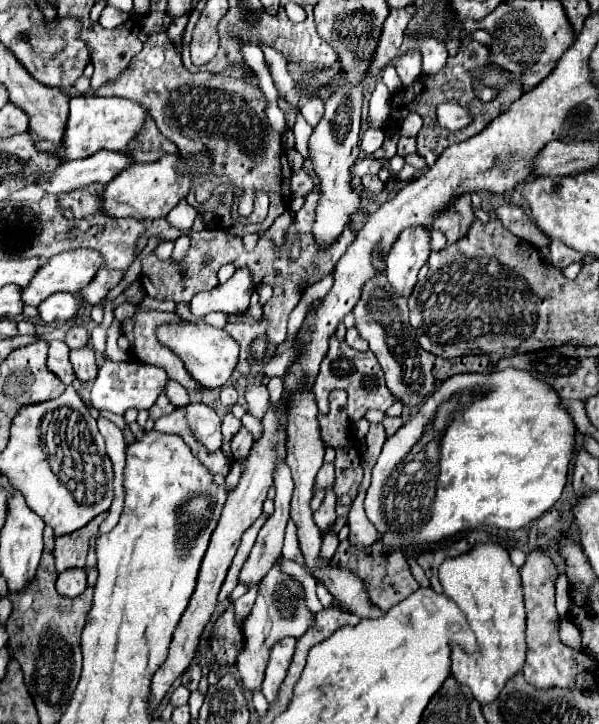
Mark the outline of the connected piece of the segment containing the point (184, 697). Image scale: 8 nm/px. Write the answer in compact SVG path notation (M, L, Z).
M178 686L168 696L168 704L172 704L172 706L184 706L184 704L188 704L188 698L190 698L190 692L184 686Z

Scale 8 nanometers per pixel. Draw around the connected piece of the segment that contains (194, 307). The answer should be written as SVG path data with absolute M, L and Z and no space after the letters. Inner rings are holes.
M238 270L226 284L196 294L190 302L190 310L198 322L202 322L205 315L215 311L242 314L248 308L250 294L252 294L250 274L248 270Z

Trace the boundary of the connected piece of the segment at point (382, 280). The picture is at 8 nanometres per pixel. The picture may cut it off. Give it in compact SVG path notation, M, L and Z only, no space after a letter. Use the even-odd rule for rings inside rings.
M380 274L376 280L372 280L372 284L364 286L362 298L358 300L352 314L360 336L370 344L370 350L378 358L392 394L398 396L404 404L418 404L424 400L426 394L434 390L432 366L436 356L420 348L416 332L408 322L406 298L396 296L396 292L392 292L392 286L388 286L386 276Z

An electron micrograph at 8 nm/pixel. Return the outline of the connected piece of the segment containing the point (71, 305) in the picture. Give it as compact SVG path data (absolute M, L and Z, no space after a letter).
M56 292L44 300L44 304L38 306L40 318L44 322L60 322L60 320L70 320L78 314L82 306L82 298L78 298L72 292Z

